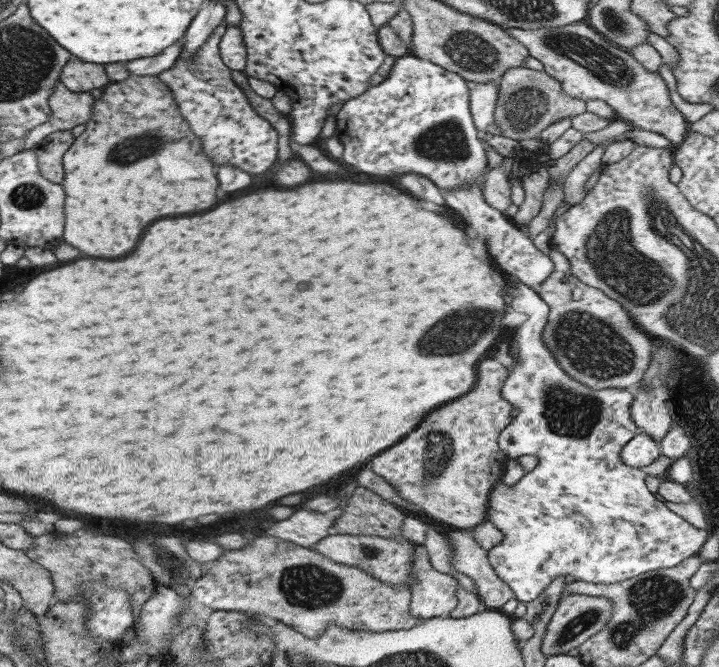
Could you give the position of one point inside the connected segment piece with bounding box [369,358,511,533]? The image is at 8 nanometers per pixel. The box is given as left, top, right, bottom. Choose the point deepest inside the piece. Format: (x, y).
(450, 480)

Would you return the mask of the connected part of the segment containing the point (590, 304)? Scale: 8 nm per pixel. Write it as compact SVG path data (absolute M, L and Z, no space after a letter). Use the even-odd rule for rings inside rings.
M551 247L548 258L553 264L553 271L537 292L548 306L547 325L541 332L545 347L555 357L557 365L586 388L632 389L639 384L649 366L651 341L636 328L616 300L574 278L565 256Z

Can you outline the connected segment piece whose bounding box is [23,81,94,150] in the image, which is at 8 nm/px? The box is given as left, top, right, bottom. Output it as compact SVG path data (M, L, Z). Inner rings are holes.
M61 81L47 99L49 118L41 125L26 132L23 150L33 149L34 145L55 131L66 131L85 123L90 118L91 104L94 101L89 92L69 92Z

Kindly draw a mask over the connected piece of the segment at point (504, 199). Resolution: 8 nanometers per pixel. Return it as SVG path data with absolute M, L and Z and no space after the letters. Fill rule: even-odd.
M503 157L499 165L488 169L482 182L483 200L500 213L511 204L507 172L511 170L512 160L511 157Z

